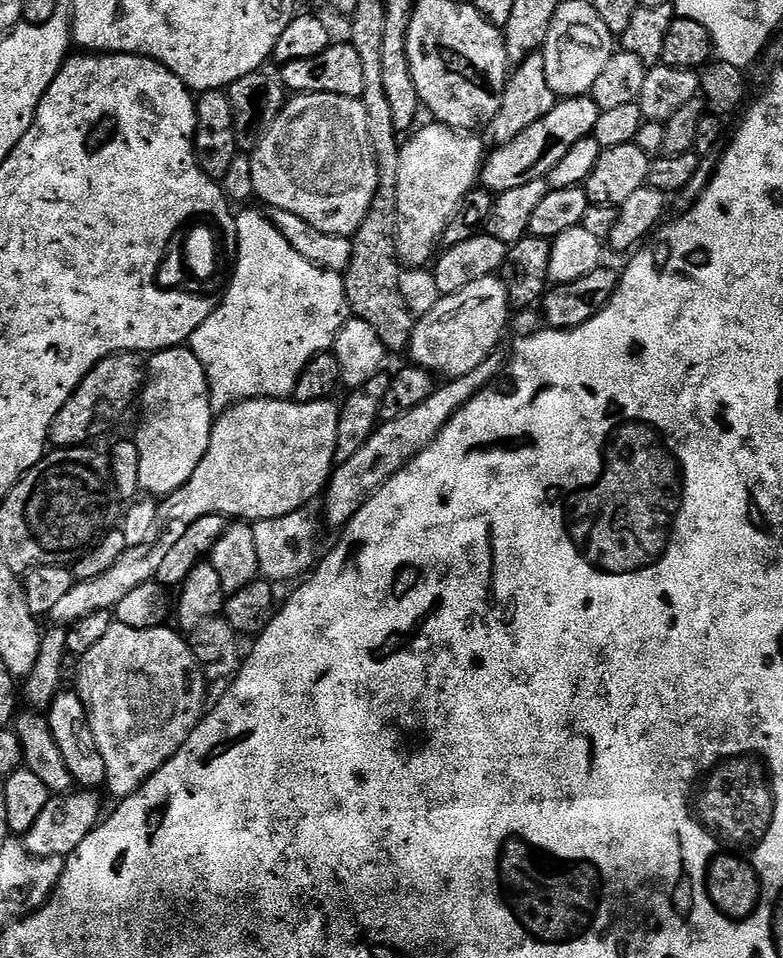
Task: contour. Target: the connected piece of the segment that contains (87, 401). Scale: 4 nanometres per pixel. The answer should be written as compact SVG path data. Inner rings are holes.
M115 352L105 360L99 360L82 378L74 394L58 410L54 422L48 431L48 438L53 449L79 448L91 445L92 440L108 432L128 412L128 407L137 403L146 383L146 360L139 352Z

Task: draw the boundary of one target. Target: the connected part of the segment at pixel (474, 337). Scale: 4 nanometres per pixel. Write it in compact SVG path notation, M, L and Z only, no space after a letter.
M499 275L478 278L478 282L470 282L458 294L441 296L430 314L413 323L407 355L412 356L415 367L425 368L437 378L445 381L462 378L470 370L478 370L497 351L507 324L509 327L510 305L503 279Z

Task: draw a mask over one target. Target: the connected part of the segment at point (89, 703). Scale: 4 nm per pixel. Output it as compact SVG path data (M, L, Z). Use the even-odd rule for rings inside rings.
M113 623L89 652L79 657L74 688L84 704L102 762L106 762L104 784L116 798L133 796L184 745L186 738L190 738L206 708L204 670L194 658L187 639L180 637L175 627L168 627L135 628Z

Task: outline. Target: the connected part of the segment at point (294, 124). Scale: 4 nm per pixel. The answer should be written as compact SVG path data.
M301 92L293 95L278 118L274 118L250 159L252 191L265 200L268 208L290 210L290 214L298 214L298 218L310 222L314 230L322 230L322 234L351 238L355 236L358 226L362 226L376 193L378 173L370 134L366 134L366 110L359 100L342 98L338 94Z

